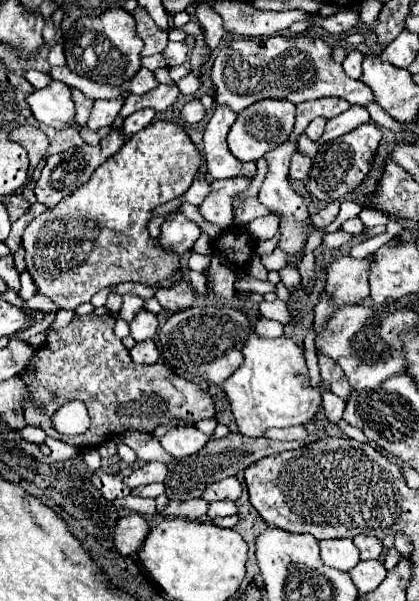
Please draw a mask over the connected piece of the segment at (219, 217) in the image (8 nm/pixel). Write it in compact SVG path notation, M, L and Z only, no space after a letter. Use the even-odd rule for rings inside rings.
M232 177L222 181L212 181L212 195L200 205L200 213L206 221L226 229L233 222L232 197L250 187L250 177Z

